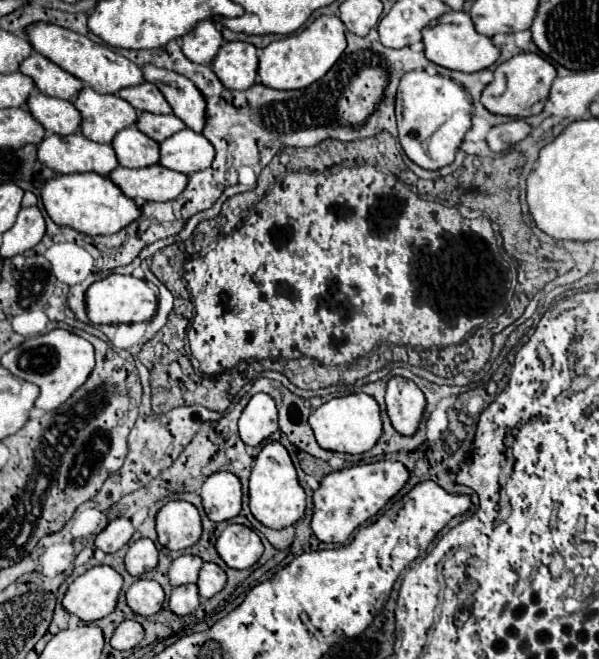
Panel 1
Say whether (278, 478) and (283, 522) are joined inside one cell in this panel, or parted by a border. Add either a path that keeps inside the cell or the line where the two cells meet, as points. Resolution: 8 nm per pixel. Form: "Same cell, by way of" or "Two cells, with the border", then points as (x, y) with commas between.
Same cell, by way of (282, 500)

